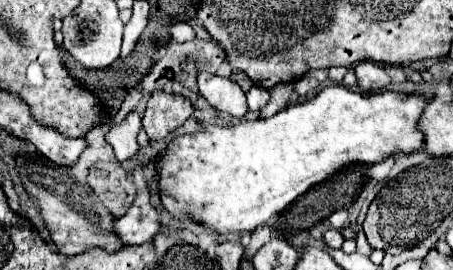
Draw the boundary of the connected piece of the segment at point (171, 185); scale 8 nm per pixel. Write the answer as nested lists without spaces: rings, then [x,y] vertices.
[[[328,86],[324,88],[316,98],[304,102],[304,104],[294,104],[284,108],[282,112],[278,112],[272,118],[264,118],[264,120],[252,120],[252,122],[240,122],[238,126],[232,128],[218,128],[218,126],[210,126],[204,132],[196,132],[190,136],[178,136],[174,138],[168,148],[166,154],[160,156],[158,160],[158,178],[160,178],[160,196],[162,196],[162,204],[164,208],[176,216],[176,218],[194,218],[196,222],[206,224],[208,228],[220,232],[220,234],[228,234],[228,232],[254,232],[260,224],[266,224],[274,214],[280,214],[288,204],[292,204],[300,194],[304,194],[310,186],[326,180],[328,176],[332,176],[334,172],[338,172],[338,168],[346,166],[346,164],[374,164],[374,162],[382,162],[386,156],[392,154],[410,154],[410,152],[418,152],[422,146],[422,134],[416,130],[416,122],[420,118],[420,114],[426,108],[426,98],[424,96],[416,96],[416,94],[402,94],[402,92],[390,92],[390,90],[382,90],[374,96],[366,96],[366,94],[356,94],[346,86]]]

